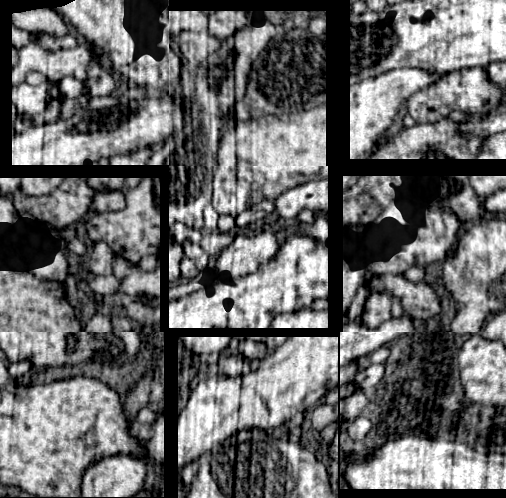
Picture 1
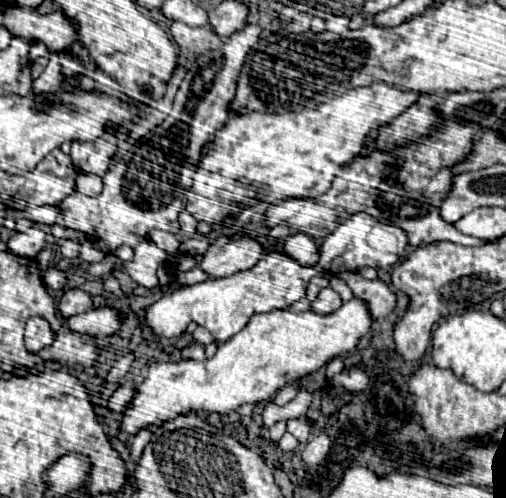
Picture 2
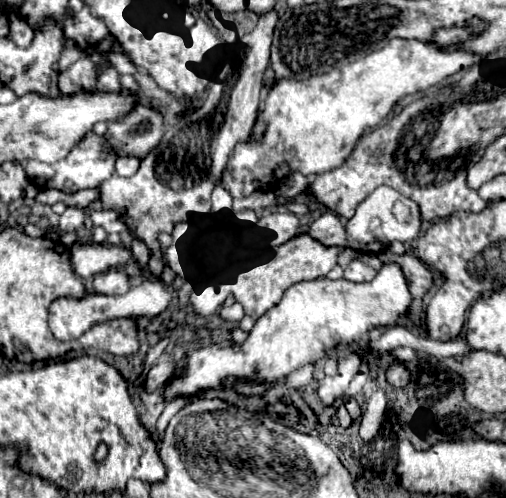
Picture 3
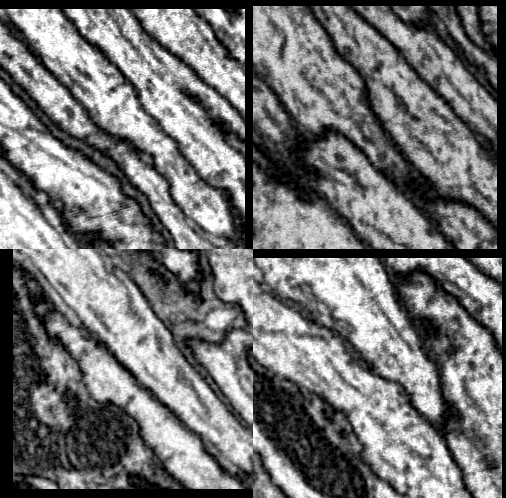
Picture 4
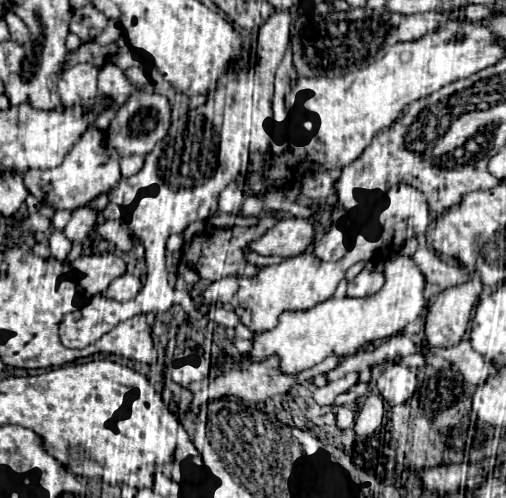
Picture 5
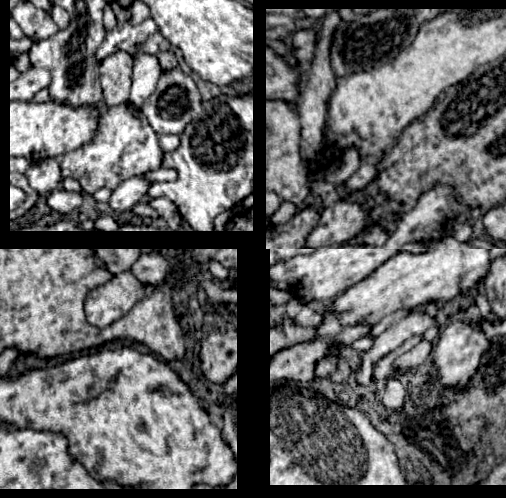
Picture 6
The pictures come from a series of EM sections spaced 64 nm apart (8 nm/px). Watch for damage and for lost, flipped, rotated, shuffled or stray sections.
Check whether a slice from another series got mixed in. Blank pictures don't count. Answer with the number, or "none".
4

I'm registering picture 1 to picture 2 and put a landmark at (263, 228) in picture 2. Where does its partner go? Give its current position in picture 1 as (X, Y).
(285, 216)

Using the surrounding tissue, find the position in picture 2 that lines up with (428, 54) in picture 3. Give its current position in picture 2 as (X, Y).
(393, 88)

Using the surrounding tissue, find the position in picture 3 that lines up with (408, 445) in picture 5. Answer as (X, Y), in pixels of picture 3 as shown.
(410, 440)

